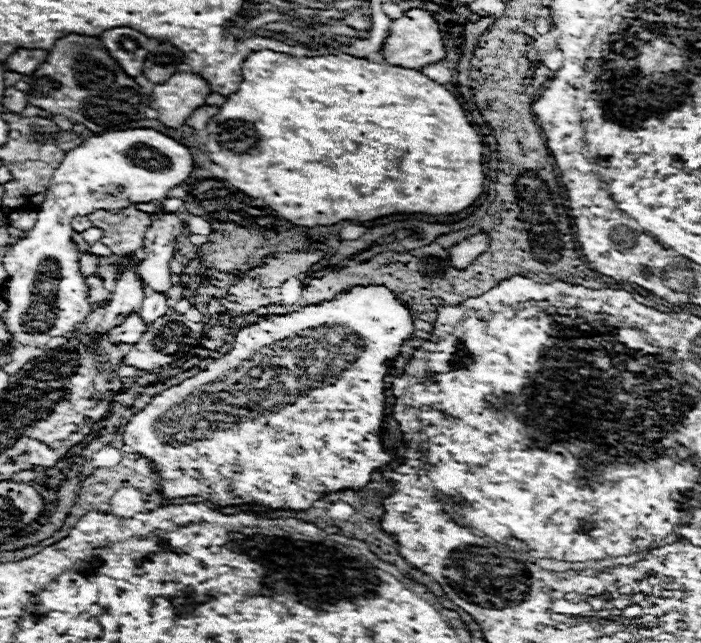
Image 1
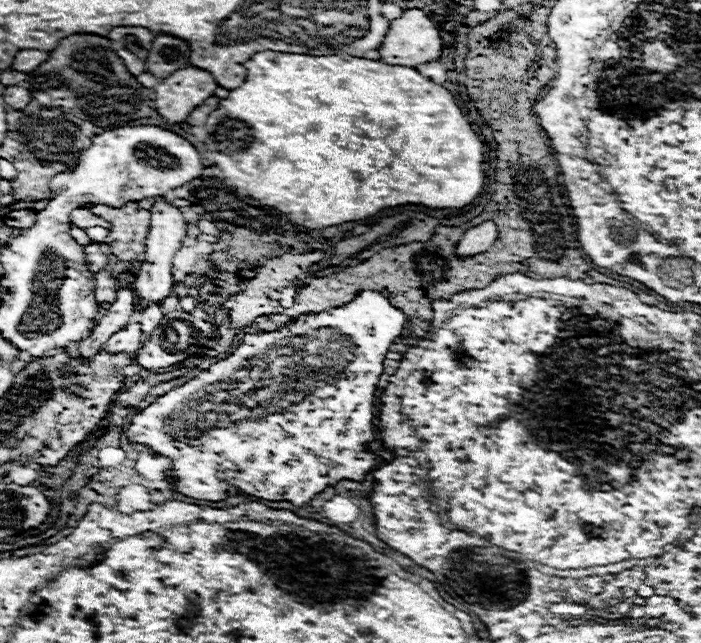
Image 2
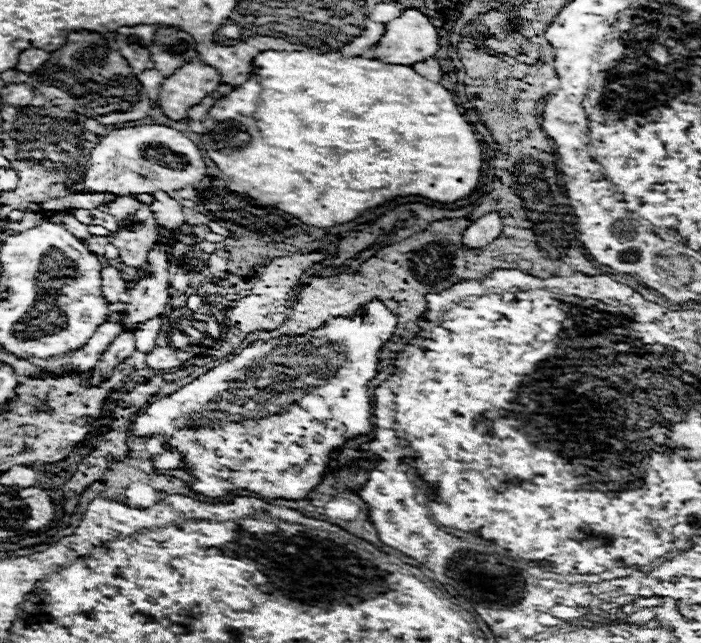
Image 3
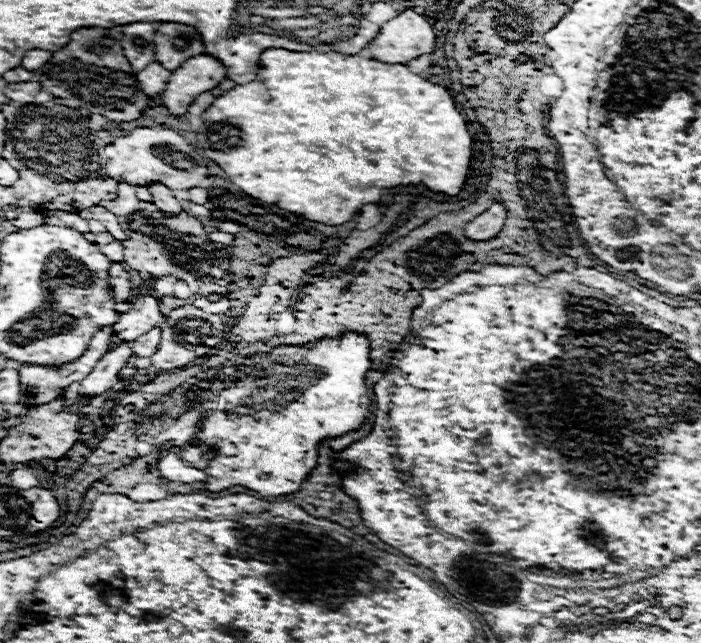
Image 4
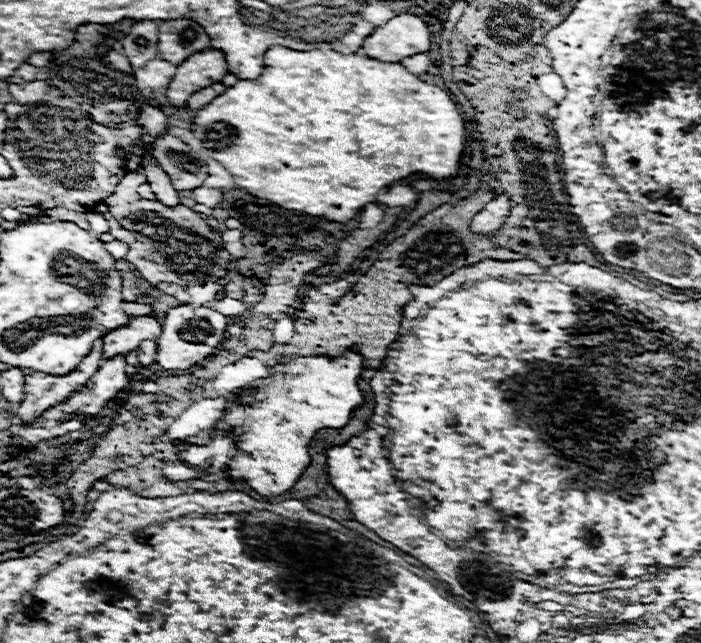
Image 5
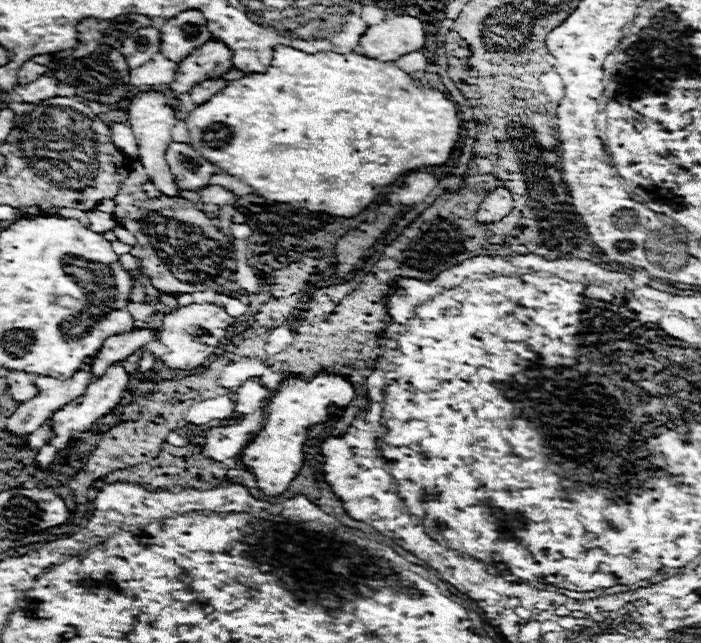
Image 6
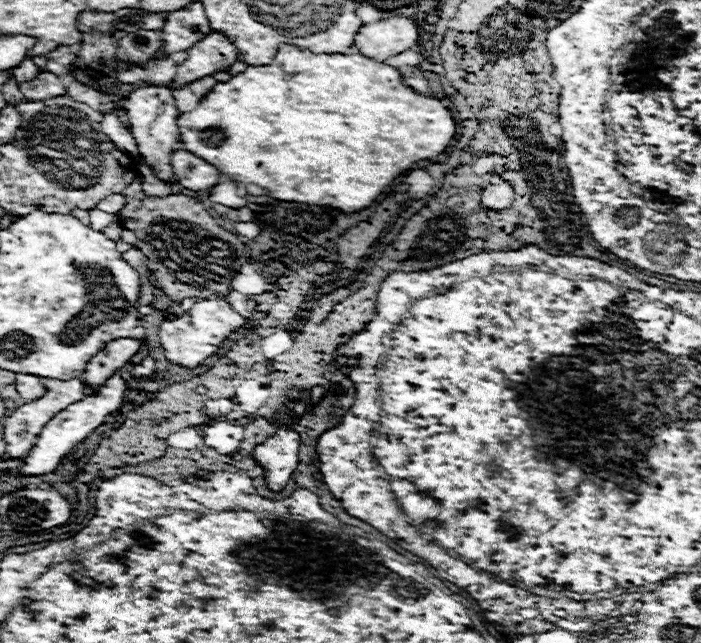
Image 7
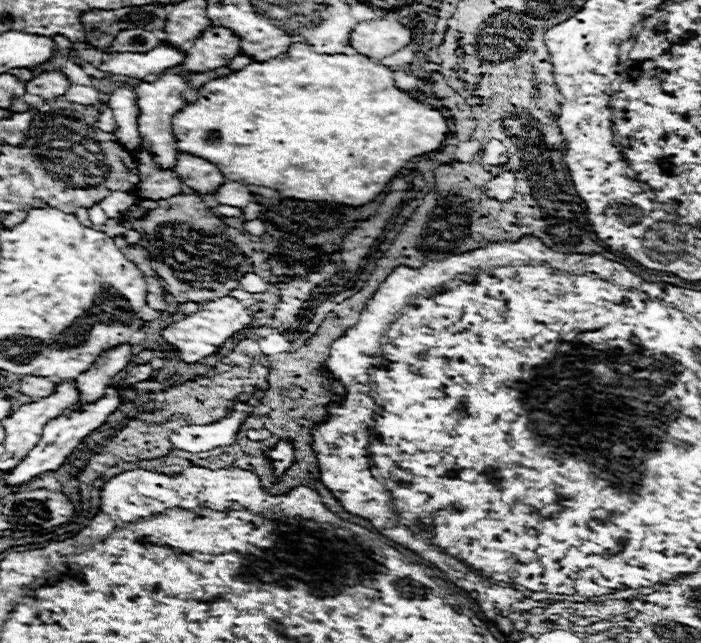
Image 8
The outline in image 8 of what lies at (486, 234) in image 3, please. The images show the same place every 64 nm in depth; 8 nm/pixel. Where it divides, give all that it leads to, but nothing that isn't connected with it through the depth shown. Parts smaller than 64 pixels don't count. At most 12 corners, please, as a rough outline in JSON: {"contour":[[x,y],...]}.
{"contour":[[504,172],[486,184],[486,196],[508,202],[516,180]]}

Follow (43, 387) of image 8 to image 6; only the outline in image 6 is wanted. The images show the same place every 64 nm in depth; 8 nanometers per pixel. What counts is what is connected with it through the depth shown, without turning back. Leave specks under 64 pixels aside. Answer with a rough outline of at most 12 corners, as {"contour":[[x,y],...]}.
{"contour":[[12,370],[8,394],[20,402],[36,396],[32,374]]}

